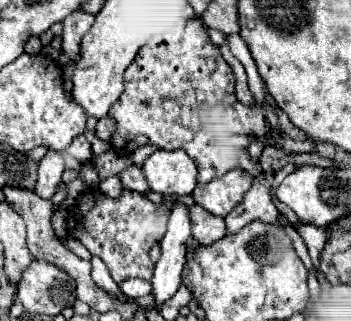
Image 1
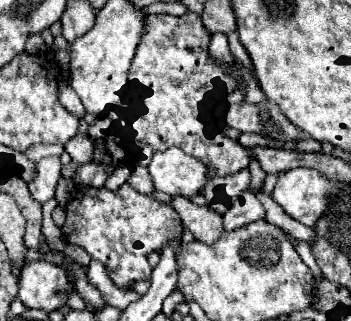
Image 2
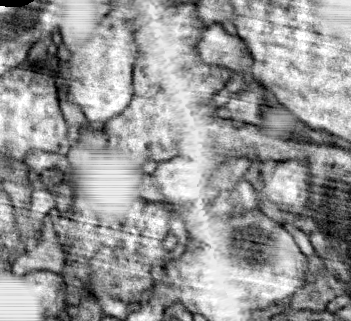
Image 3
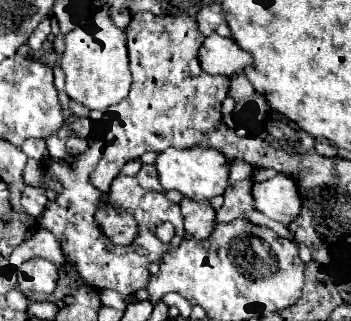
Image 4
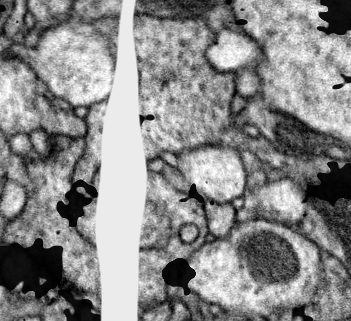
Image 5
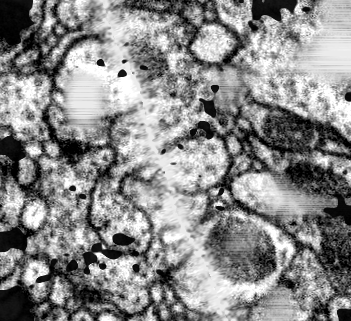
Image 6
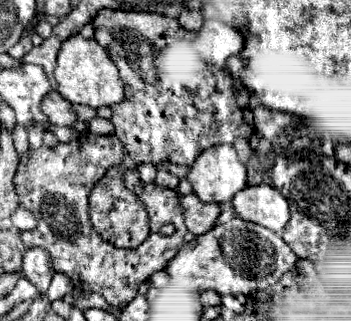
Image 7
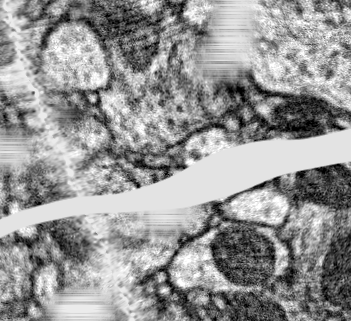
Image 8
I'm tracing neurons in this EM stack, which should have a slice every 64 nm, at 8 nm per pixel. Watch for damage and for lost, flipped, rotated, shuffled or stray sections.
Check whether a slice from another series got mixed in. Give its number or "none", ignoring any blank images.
none

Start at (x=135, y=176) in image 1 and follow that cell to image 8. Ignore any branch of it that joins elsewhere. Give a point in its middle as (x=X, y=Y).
(x=159, y=162)

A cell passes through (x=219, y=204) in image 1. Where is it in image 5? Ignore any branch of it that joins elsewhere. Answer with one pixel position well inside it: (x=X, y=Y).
(x=251, y=162)

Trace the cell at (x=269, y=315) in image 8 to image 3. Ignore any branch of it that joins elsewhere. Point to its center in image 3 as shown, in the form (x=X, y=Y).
(x=320, y=288)

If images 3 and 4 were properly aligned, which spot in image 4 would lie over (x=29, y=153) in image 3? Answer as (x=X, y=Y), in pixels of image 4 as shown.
(x=27, y=143)

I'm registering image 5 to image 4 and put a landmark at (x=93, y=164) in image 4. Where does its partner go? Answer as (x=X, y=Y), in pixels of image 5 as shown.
(x=75, y=161)

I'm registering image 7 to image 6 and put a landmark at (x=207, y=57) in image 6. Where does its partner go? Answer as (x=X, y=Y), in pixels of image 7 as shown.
(x=215, y=62)

